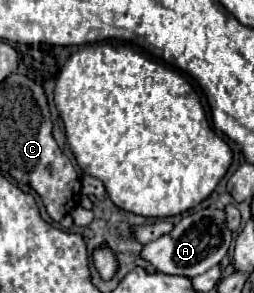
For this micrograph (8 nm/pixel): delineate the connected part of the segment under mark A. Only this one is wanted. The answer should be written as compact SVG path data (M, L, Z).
M200 209L186 217L182 217L172 233L146 243L142 257L150 261L150 265L166 275L184 275L184 277L196 277L206 273L210 267L218 265L224 255L228 253L228 247L232 243L232 231L226 225L226 213L222 209Z

